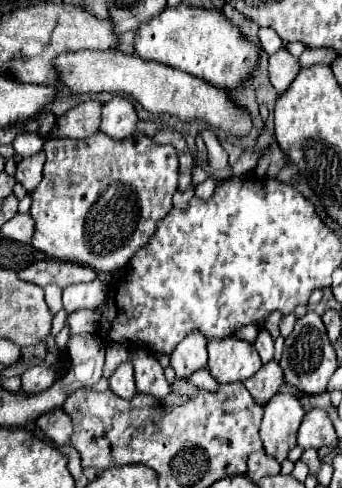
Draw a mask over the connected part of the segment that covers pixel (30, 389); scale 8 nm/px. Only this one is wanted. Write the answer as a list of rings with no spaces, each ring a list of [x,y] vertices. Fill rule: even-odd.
[[[35,365],[31,369],[27,369],[23,375],[21,375],[21,389],[25,393],[39,393],[39,391],[45,391],[53,385],[55,381],[55,369],[49,367],[49,365]]]

